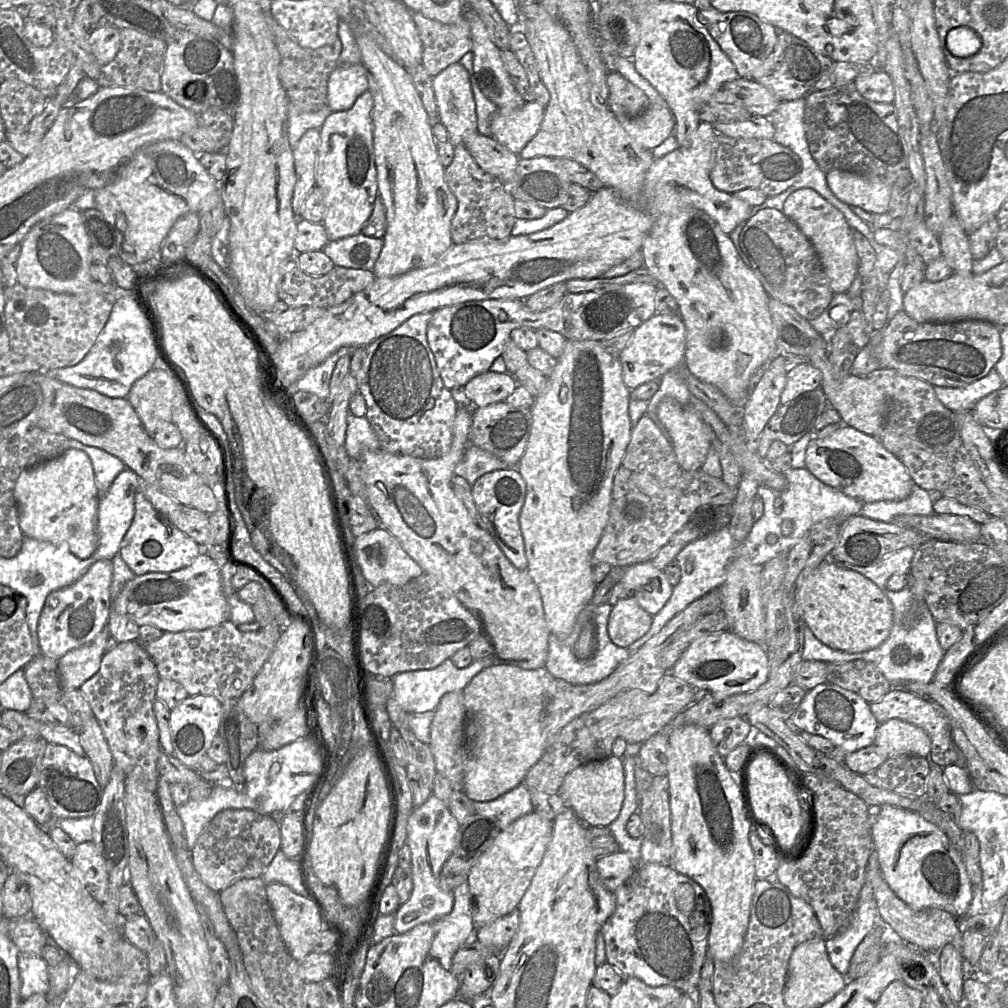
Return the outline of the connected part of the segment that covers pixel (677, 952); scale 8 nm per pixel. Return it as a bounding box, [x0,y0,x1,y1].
[603,863,711,993]

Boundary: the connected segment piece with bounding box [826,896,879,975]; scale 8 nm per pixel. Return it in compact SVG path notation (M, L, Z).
M875 898L858 905L848 926L837 934L826 938L826 949L830 962L836 970L846 975L851 959L864 938L879 923Z

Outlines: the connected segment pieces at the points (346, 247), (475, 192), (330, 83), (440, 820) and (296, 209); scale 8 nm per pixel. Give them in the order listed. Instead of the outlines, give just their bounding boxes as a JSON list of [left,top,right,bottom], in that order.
[[322,234,382,271],[444,144,517,244],[327,64,368,111],[394,794,459,934],[292,128,320,218]]

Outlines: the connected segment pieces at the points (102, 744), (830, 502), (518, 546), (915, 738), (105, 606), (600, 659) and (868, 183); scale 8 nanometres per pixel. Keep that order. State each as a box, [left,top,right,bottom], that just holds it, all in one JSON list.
[[76,717,115,788],[779,468,863,543],[471,467,526,570],[873,719,931,758],[38,559,112,661],[545,602,629,685],[826,169,890,214]]

